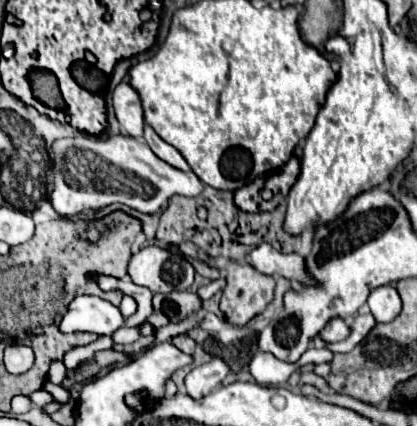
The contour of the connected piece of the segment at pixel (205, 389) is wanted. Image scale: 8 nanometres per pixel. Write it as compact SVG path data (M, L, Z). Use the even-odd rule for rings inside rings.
M212 358L210 362L194 368L188 376L186 376L186 392L194 398L200 400L204 398L210 390L218 388L222 384L222 380L228 376L230 368L222 358Z

